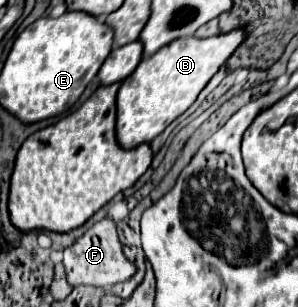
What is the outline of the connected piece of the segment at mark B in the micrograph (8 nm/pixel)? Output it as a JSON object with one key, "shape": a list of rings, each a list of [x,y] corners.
{"shape":[[[234,28],[212,38],[178,38],[160,52],[144,58],[118,90],[116,136],[124,148],[134,148],[154,140],[170,122],[182,116],[210,82],[210,78],[226,64],[234,50],[246,40],[246,28]]]}

